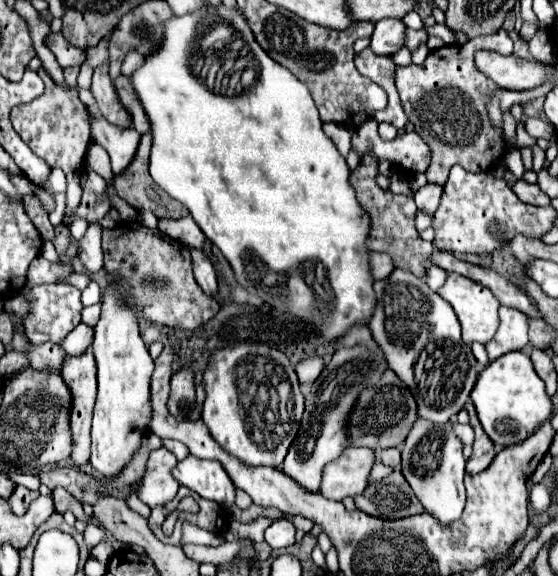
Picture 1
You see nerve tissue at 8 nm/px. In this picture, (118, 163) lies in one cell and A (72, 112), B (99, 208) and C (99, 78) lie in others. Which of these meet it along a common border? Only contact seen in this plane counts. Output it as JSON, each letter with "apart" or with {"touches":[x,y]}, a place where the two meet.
{"A":{"touches":[89,127]},"B":"apart","C":{"touches":[112,123]}}

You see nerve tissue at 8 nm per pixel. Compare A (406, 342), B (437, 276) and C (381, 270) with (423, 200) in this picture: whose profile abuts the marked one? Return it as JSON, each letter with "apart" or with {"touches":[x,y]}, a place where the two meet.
{"A":"apart","B":"apart","C":"apart"}

